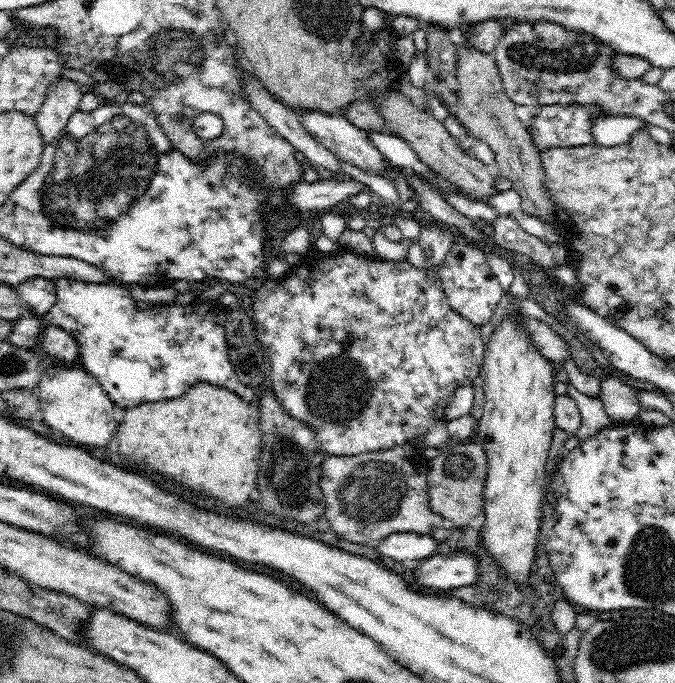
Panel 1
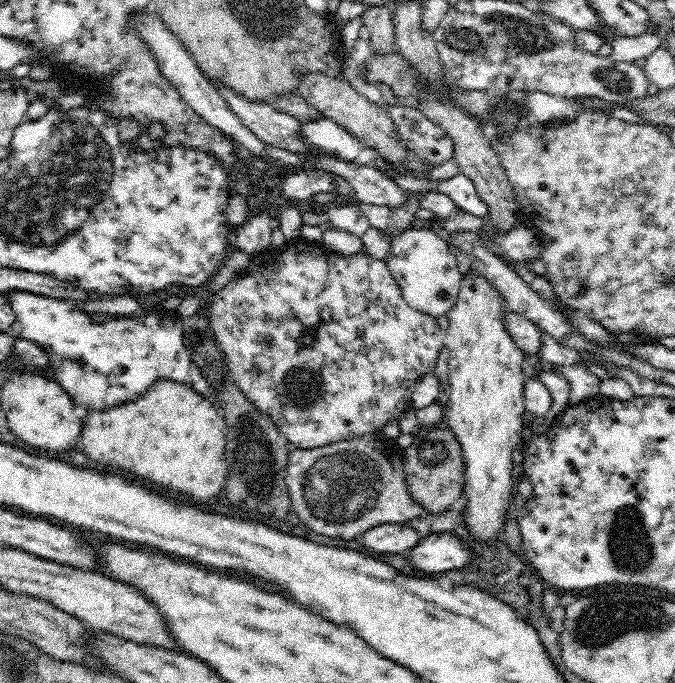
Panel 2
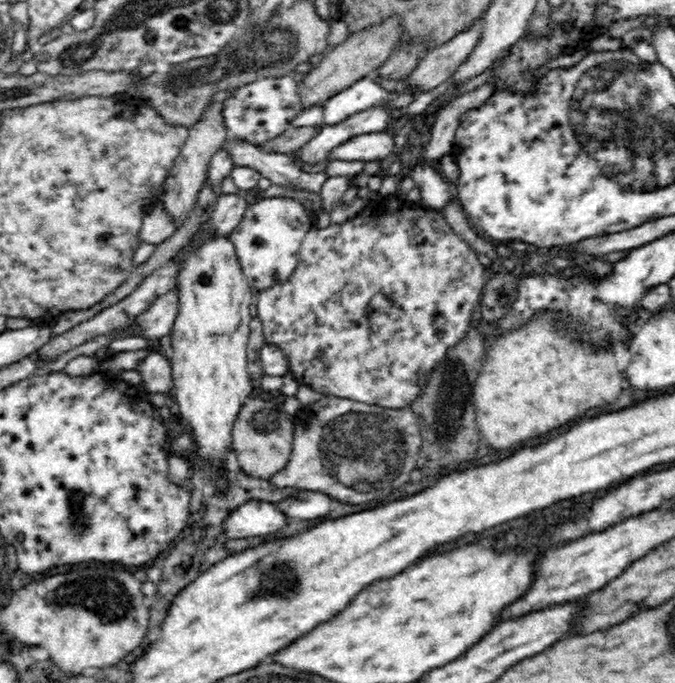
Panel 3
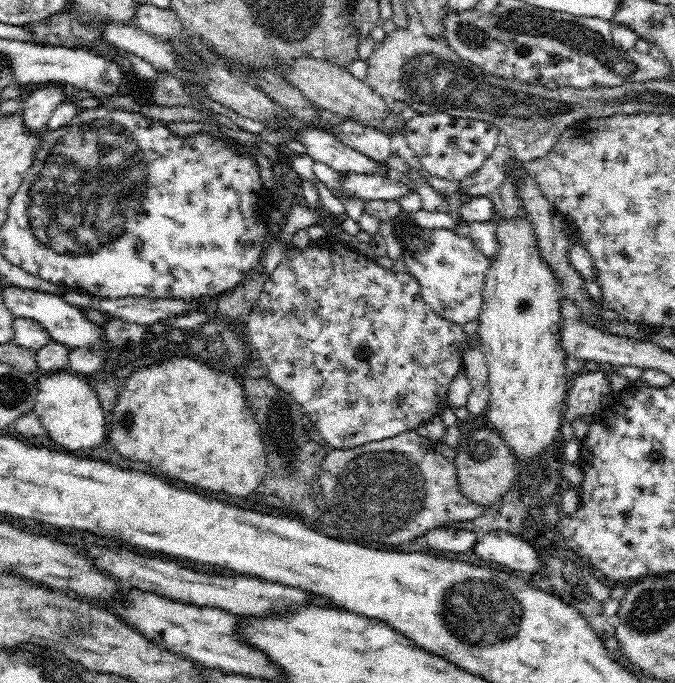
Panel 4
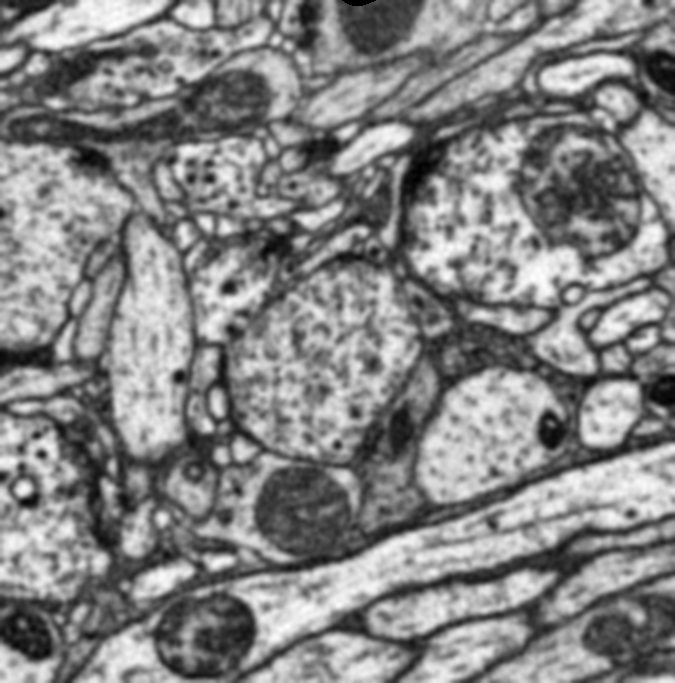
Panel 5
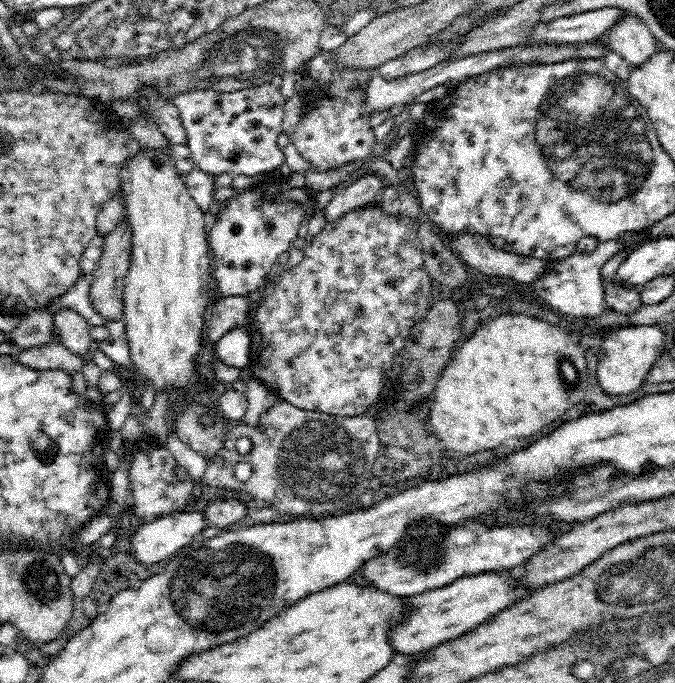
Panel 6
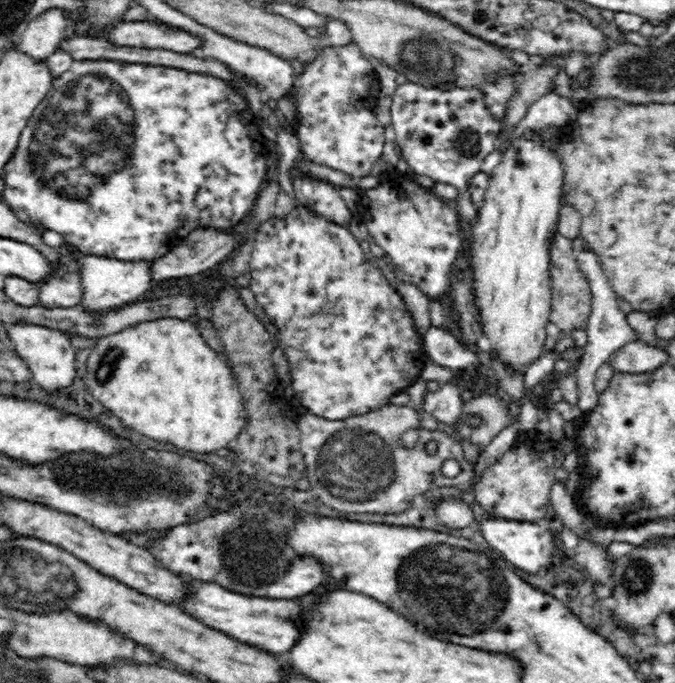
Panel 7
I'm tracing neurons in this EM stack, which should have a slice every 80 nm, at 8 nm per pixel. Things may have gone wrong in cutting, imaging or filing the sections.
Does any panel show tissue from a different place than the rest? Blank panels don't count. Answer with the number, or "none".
none

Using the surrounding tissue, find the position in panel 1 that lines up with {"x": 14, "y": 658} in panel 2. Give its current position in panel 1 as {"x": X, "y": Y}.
{"x": 33, "y": 645}

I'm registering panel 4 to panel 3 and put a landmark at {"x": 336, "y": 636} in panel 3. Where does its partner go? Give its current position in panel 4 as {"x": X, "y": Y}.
{"x": 422, "y": 671}

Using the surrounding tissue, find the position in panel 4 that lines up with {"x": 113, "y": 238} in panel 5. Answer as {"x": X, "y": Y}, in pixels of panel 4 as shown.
{"x": 557, "y": 214}

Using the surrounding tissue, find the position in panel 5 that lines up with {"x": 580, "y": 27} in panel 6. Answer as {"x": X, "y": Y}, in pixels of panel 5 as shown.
{"x": 563, "y": 79}

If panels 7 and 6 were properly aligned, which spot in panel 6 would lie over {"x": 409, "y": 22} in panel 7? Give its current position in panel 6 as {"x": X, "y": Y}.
{"x": 265, "y": 22}

